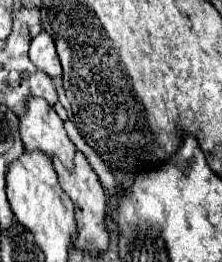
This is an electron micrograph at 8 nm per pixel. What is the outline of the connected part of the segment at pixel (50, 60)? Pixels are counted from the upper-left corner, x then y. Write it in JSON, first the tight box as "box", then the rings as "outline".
{"box":[30,31,62,77],"outline":[[[42,31],[38,37],[32,39],[30,59],[38,69],[48,73],[50,77],[62,75],[62,67],[60,67],[60,61],[58,61],[58,53],[54,49],[54,41],[46,31]]]}

